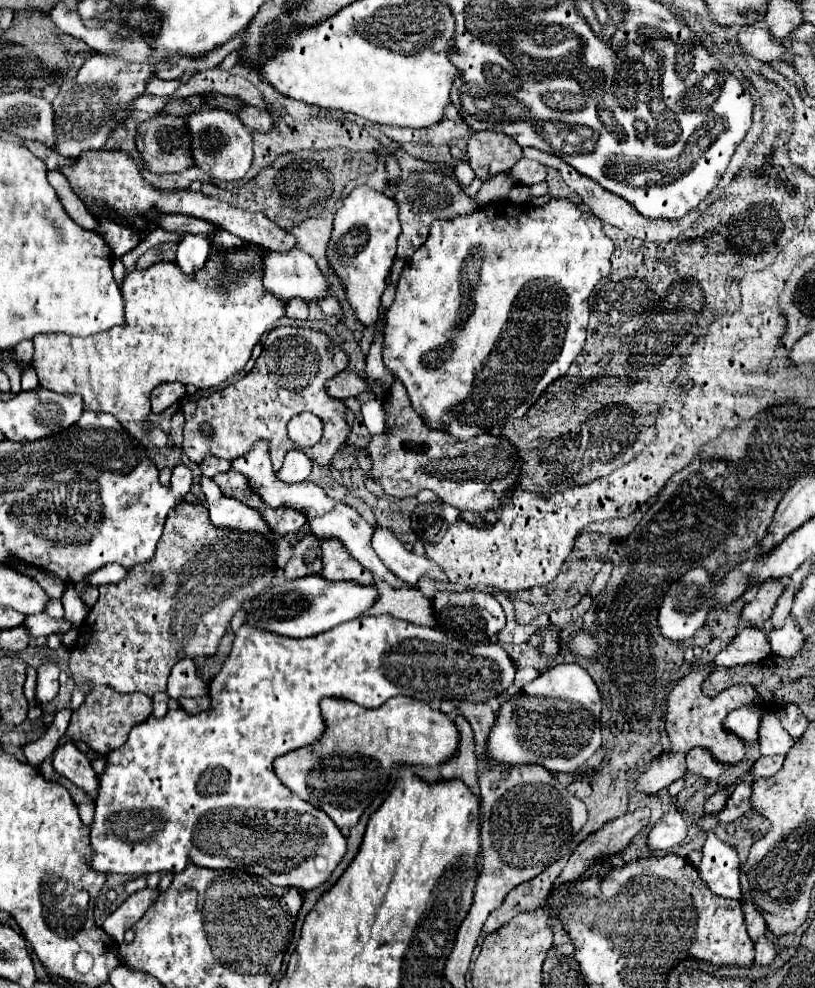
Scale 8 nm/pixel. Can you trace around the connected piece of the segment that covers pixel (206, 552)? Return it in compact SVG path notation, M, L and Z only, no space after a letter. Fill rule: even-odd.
M181 502L167 516L153 560L131 568L129 576L117 584L99 586L99 600L83 620L69 658L71 678L77 686L91 682L91 686L109 686L117 692L143 692L147 696L163 692L167 688L169 672L177 660L185 656L197 658L201 654L215 654L233 614L245 600L251 600L265 590L275 572L277 566L273 550L261 536L239 536L235 532L215 528L205 506ZM157 576L161 576L159 586L153 584L153 578Z

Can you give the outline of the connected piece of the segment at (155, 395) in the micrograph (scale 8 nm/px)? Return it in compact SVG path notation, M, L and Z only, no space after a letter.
M167 382L167 384L159 384L159 388L155 388L151 392L151 412L159 414L163 410L167 410L171 404L179 402L185 396L185 386L179 382Z

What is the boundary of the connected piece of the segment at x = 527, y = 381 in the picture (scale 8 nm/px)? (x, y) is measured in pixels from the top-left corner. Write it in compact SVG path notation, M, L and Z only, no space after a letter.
M553 198L549 204L537 208L531 206L529 212L525 210L525 206L517 206L513 202L501 202L489 208L479 206L475 208L475 212L467 216L455 216L453 220L435 220L435 224L431 224L429 238L411 256L411 260L407 260L401 272L397 296L391 308L387 310L387 324L383 332L385 334L383 362L393 372L393 376L399 378L407 388L411 406L423 418L423 422L431 428L447 430L457 440L469 440L475 438L477 434L489 432L493 426L501 426L505 422L521 418L553 380L567 374L571 362L583 350L585 330L589 320L589 296L597 286L597 282L609 274L609 258L613 250L615 250L613 240L603 232L603 222L593 212L585 216L579 204L567 198Z

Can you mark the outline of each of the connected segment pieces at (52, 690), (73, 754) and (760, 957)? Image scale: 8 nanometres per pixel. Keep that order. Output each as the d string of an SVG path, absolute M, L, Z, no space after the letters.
M45 662L37 670L37 700L49 702L59 692L59 668L55 662Z
M65 742L65 744L57 746L51 754L51 760L53 760L53 768L61 776L71 780L85 792L95 794L95 790L99 786L97 776L91 768L91 762L87 760L87 756L73 742Z
M761 936L755 942L755 962L761 966L769 966L773 958L775 958L775 944L767 936Z

